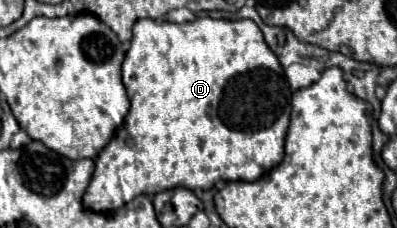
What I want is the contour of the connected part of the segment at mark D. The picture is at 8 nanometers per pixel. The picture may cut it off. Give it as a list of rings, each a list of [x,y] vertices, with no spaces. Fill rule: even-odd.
[[[197,16],[191,22],[173,24],[173,22],[155,22],[151,18],[141,18],[133,26],[131,48],[125,54],[123,84],[127,88],[131,108],[129,108],[129,114],[125,116],[123,126],[119,128],[119,134],[115,134],[111,142],[95,158],[95,172],[83,196],[83,206],[87,210],[93,210],[93,212],[117,210],[119,206],[123,206],[125,202],[133,200],[139,194],[153,196],[157,192],[177,188],[177,186],[183,186],[189,190],[195,190],[195,188],[209,190],[217,180],[253,182],[283,160],[283,142],[285,142],[285,132],[287,132],[289,114],[291,114],[291,88],[287,86],[287,78],[285,78],[285,72],[281,70],[277,56],[265,44],[263,34],[253,20],[223,20],[223,18],[211,18],[211,16]]]

